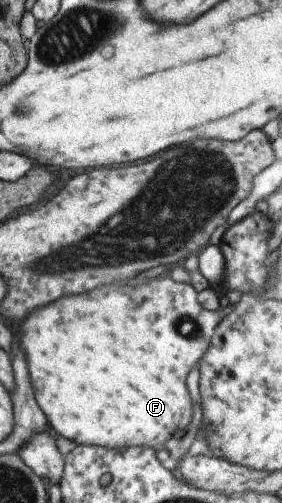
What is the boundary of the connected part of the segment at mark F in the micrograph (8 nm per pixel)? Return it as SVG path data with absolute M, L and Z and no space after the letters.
M158 276L139 286L123 284L121 290L113 290L111 286L103 286L103 290L89 290L77 296L63 296L43 308L37 308L21 326L21 338L18 338L19 348L23 350L23 358L27 364L29 384L33 390L35 402L43 412L48 426L53 428L58 436L72 440L76 445L96 446L107 449L126 449L133 446L151 447L158 450L177 432L185 430L191 422L193 404L185 384L187 373L197 364L203 353L208 349L213 336L213 331L218 322L230 311L230 307L218 308L209 311L202 308L197 302L197 291L189 283L174 282L169 276Z

